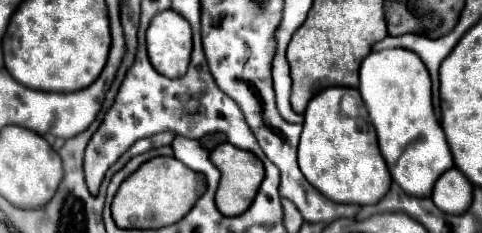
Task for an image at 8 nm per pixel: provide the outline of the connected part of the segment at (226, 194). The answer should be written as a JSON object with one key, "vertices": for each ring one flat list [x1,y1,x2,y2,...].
{"vertices":[[219,144,211,152,211,162,221,170,221,182,219,182,219,188,215,194,215,204,217,204,219,212,223,216,243,214,251,206,251,202,253,202,253,198,255,198,255,194,257,194,257,190,265,178,263,162,253,152,235,148,233,144]]}

